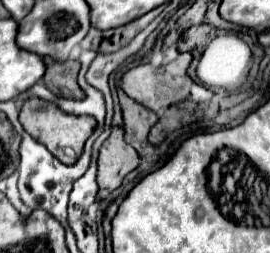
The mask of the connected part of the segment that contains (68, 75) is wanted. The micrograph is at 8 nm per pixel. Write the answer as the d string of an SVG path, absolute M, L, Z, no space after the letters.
M45 58L45 64L47 72L43 76L43 82L51 92L59 92L61 96L69 98L83 98L83 90L77 84L77 72L81 68L79 60L55 62L53 58Z

